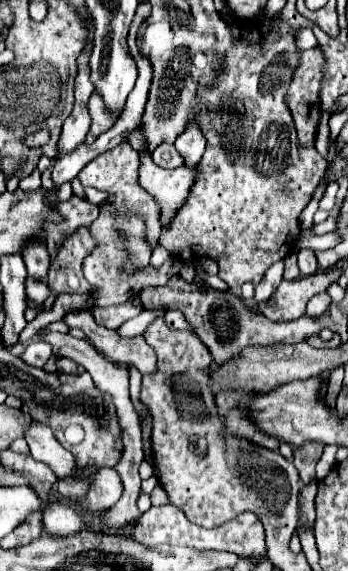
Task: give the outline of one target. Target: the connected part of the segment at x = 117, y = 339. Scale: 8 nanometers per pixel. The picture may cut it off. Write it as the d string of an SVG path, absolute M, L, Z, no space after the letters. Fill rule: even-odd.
M71 311L63 317L63 321L69 327L79 327L85 331L87 339L95 345L95 349L117 365L133 363L143 375L155 371L155 351L147 345L143 335L137 335L133 339L121 337L117 331L107 329L99 323L95 323L93 315L89 311Z

